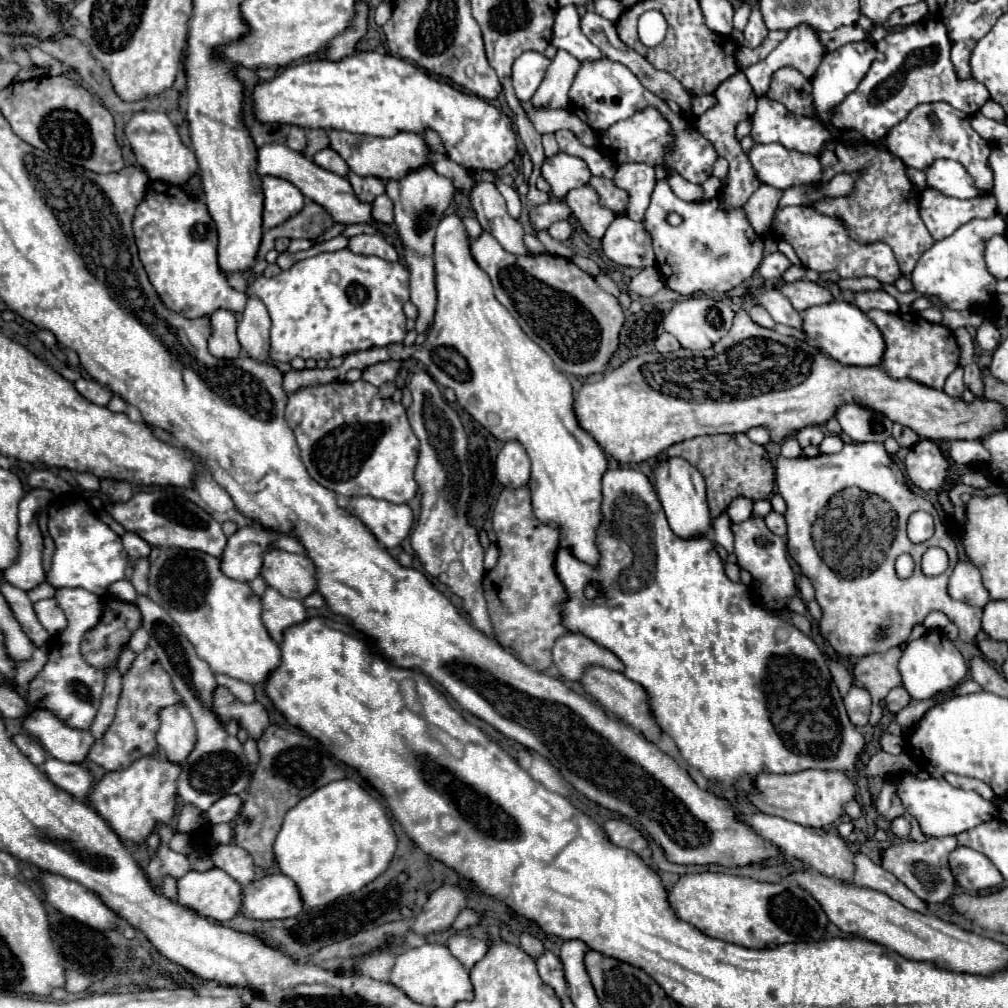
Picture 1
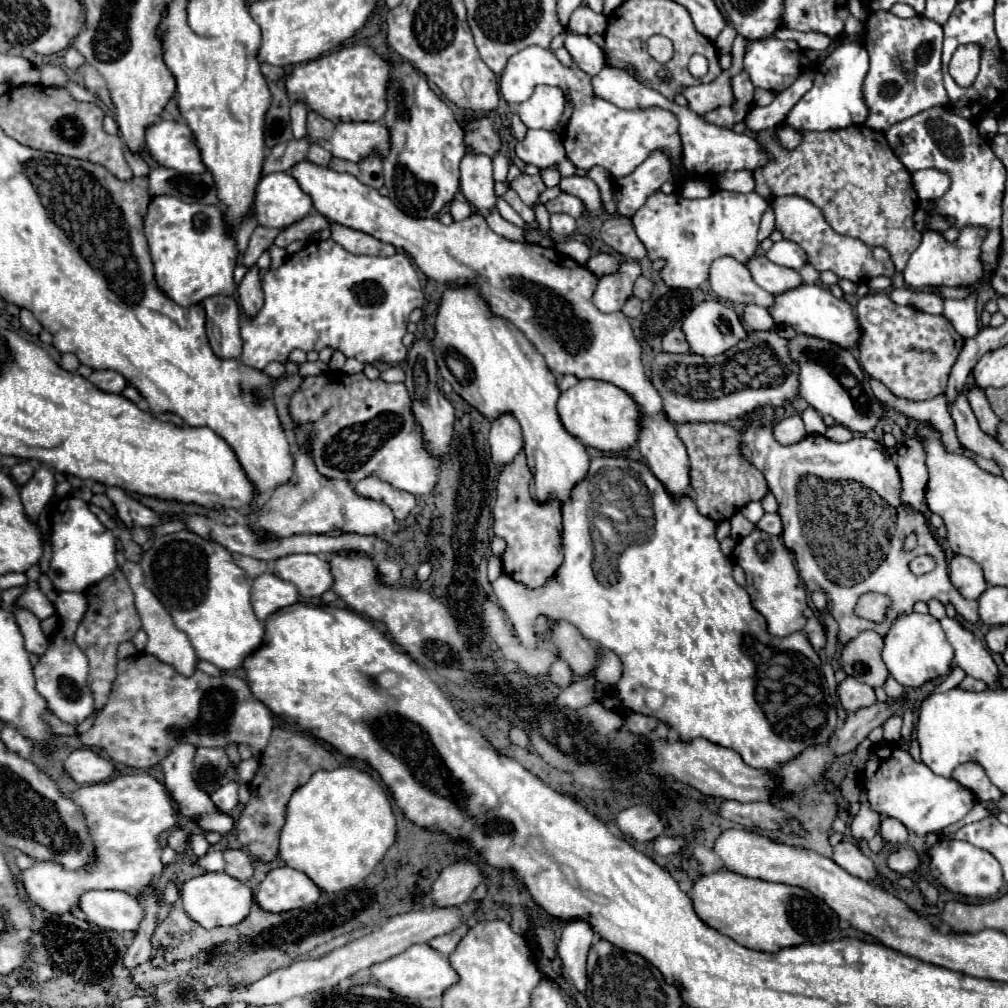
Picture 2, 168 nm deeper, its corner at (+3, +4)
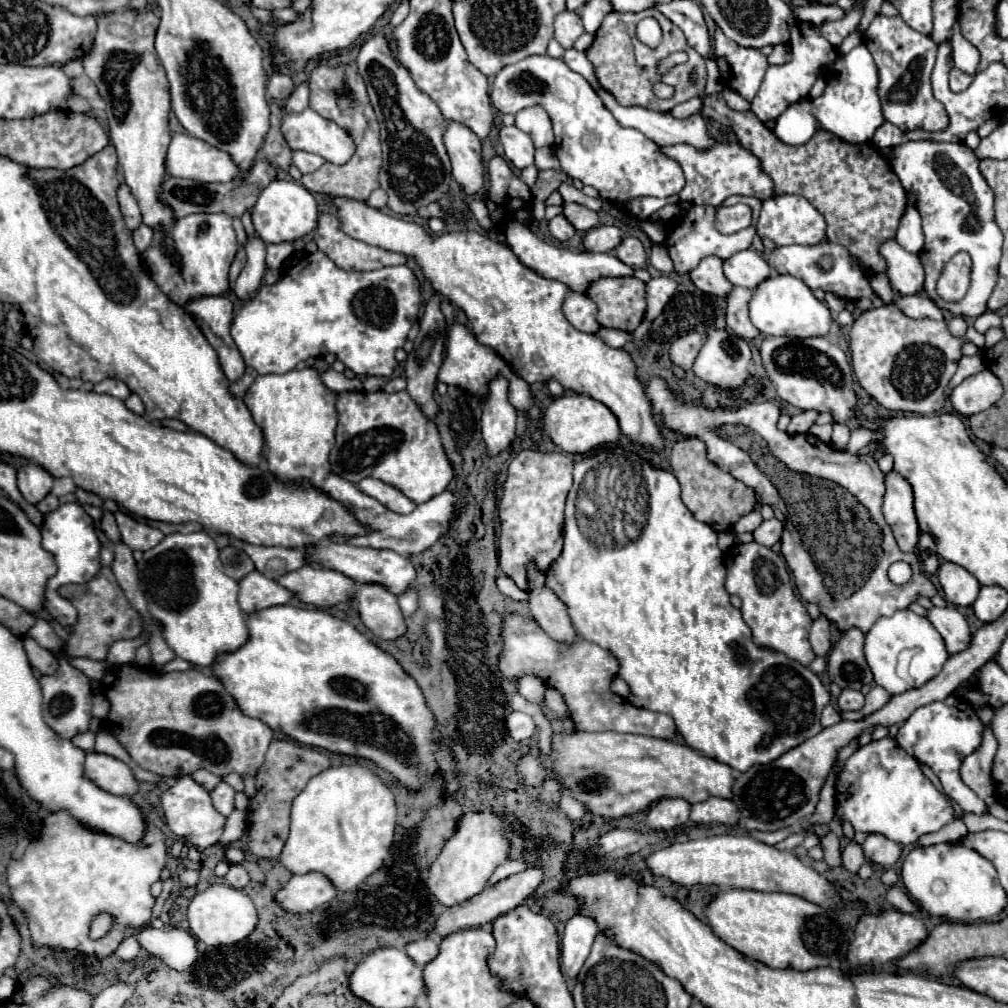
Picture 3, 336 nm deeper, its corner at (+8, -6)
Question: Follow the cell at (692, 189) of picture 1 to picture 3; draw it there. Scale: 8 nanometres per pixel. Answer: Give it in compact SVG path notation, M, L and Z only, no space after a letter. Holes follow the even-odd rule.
M527 56L517 64L505 66L493 80L491 104L503 114L517 114L523 108L541 104L551 116L555 144L565 154L557 154L563 172L583 184L593 186L607 202L627 202L637 196L673 196L685 186L681 166L659 154L653 140L635 128L623 128L603 106L589 82L573 72L563 60L551 56Z

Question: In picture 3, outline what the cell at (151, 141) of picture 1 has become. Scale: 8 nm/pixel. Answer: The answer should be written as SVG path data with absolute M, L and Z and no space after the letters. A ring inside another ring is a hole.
M171 134L165 170L169 176L201 182L231 182L237 176L229 154L189 134Z

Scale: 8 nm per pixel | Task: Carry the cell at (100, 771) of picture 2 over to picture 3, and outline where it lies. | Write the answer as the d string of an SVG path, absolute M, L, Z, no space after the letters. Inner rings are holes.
M87 752L85 756L85 778L95 782L99 788L111 794L133 794L137 790L137 780L125 762L97 752Z

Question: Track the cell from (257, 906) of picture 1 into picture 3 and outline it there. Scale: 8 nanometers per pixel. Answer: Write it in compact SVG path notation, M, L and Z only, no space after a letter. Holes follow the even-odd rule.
M303 874L291 876L287 884L283 884L275 892L275 904L291 914L311 912L329 900L333 900L337 890L323 874Z

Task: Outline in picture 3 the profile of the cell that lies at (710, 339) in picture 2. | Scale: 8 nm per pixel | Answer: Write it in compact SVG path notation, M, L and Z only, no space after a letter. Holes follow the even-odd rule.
M709 328L705 332L705 342L695 358L695 364L693 364L693 372L695 376L699 376L701 380L717 386L717 388L735 388L739 384L745 382L745 378L751 374L751 350L749 350L749 344L735 336L735 334L729 334L727 330L723 328Z

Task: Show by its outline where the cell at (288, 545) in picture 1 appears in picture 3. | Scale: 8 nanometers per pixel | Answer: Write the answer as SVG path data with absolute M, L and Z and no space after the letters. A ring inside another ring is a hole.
M365 478L359 484L359 490L363 490L367 496L375 498L377 502L383 502L383 506L387 506L387 510L395 510L397 514L409 514L411 510L415 510L415 502L409 500L407 496L403 496L397 488L383 484L381 480L375 478Z

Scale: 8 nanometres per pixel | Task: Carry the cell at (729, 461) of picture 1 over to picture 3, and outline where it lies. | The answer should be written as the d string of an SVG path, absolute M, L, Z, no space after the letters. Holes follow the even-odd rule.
M681 438L675 442L671 452L667 454L667 460L671 464L671 472L681 484L681 498L685 506L691 510L691 514L709 524L715 532L727 532L733 528L733 524L755 510L757 498L755 492L745 486L743 482L735 480L731 474L719 470L709 458L707 458L707 446L703 446L703 440L699 438Z

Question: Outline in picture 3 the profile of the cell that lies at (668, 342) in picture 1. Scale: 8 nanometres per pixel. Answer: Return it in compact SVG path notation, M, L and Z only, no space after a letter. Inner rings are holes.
M687 332L685 336L677 338L671 348L669 348L669 358L675 366L683 368L683 370L691 370L693 362L695 362L695 356L699 352L703 344L703 336L697 334L697 332Z

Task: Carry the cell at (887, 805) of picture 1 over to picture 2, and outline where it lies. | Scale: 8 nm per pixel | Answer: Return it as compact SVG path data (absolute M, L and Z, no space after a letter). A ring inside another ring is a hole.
M864 802L860 806L860 812L854 816L852 824L850 824L850 834L854 840L872 840L878 834L880 828L880 820L882 816L878 812L872 812L868 808L868 804Z

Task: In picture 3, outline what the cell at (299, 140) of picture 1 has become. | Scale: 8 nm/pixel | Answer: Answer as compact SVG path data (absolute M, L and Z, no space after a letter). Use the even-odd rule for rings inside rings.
M301 84L301 86L297 86L295 92L287 98L285 110L287 110L287 112L293 112L293 114L299 114L299 112L303 112L305 108L309 108L309 86L307 86L307 84Z

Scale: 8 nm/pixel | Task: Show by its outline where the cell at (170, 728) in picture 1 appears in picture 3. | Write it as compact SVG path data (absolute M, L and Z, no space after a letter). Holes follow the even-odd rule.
M181 774L179 778L175 778L173 784L163 792L161 808L163 808L163 814L165 814L169 830L173 834L185 838L189 844L193 844L199 850L205 850L207 846L215 844L221 838L221 834L223 834L225 816L221 816L213 808L209 792L203 790L203 786L199 786L189 774Z

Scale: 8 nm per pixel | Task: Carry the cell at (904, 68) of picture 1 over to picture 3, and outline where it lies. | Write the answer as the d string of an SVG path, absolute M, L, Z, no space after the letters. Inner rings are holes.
M877 14L869 28L861 36L863 44L869 48L877 72L879 72L879 100L887 122L899 126L901 130L943 130L947 128L947 112L939 100L935 100L931 90L931 70L937 56L937 44L909 28L899 16L887 18Z

